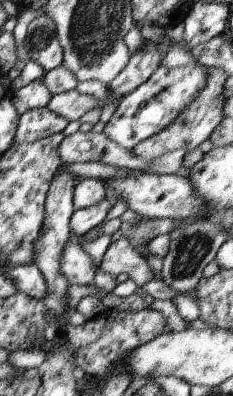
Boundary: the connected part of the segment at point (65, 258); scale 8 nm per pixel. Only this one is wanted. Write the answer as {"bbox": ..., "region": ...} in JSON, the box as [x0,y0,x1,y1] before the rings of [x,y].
{"bbox":[60,241,96,285],"region":[[[68,241],[60,255],[60,273],[68,279],[68,285],[92,285],[96,265],[76,241]]]}

